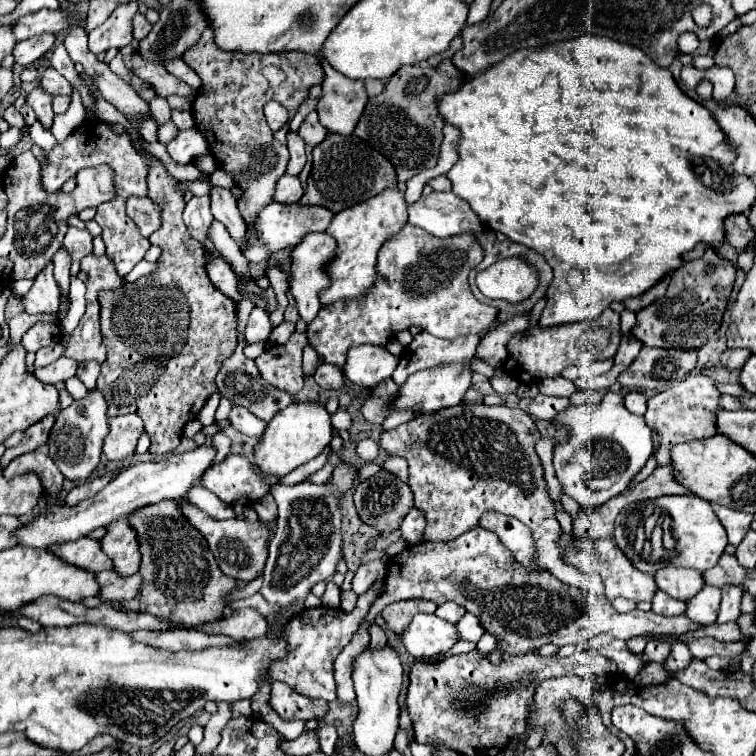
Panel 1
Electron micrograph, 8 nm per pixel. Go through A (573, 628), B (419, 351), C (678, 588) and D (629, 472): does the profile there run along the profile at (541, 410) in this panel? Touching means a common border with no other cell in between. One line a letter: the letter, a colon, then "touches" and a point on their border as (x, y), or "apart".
A: apart
B: apart
C: apart
D: touches (559, 412)

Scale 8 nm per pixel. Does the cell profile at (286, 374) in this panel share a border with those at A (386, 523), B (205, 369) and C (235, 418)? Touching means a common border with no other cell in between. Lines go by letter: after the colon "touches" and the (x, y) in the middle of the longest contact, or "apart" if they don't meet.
A: apart
B: apart
C: apart

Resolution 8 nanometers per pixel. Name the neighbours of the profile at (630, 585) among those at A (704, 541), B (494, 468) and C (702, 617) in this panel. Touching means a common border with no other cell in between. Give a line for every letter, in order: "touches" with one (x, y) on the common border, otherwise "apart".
A: touches (629, 559)
B: touches (578, 569)
C: apart

